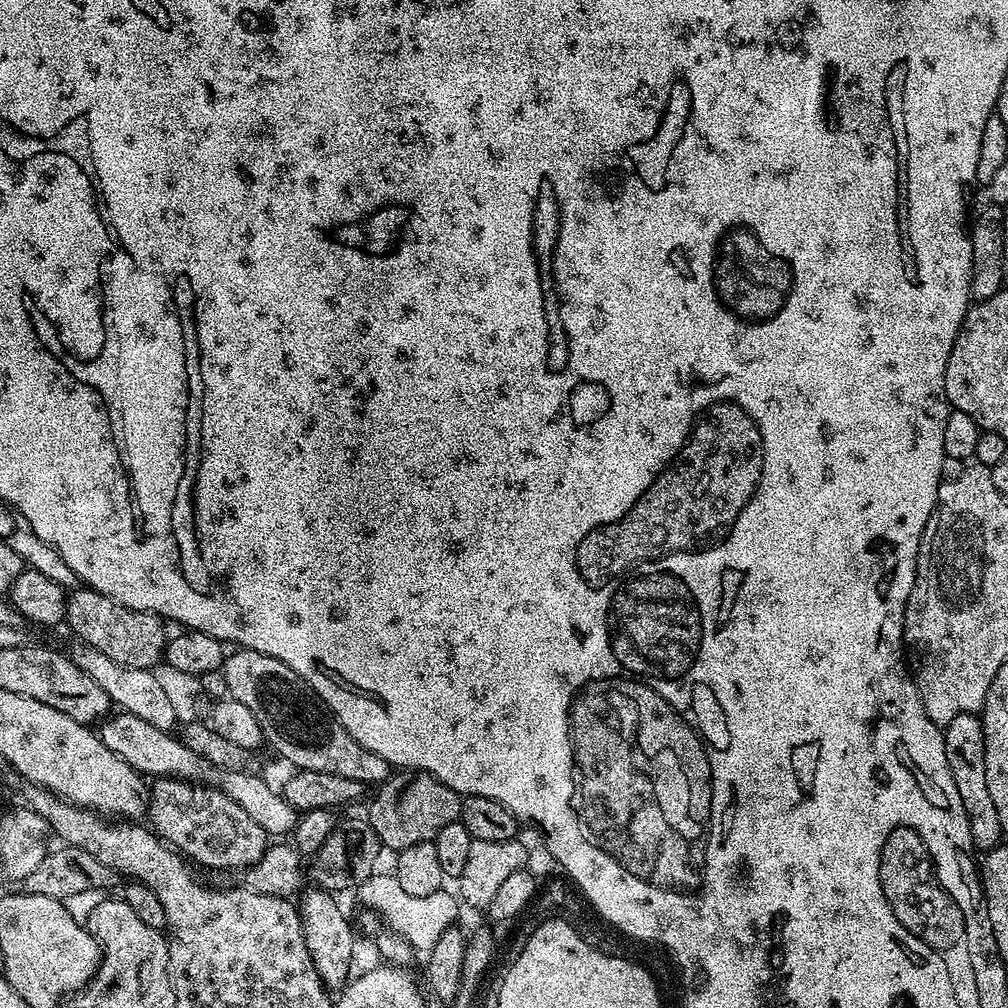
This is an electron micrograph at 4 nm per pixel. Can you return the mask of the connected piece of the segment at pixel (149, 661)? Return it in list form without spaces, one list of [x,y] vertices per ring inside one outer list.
[[[80,586],[68,596],[67,627],[72,627],[75,639],[81,644],[94,646],[94,650],[102,650],[106,658],[114,658],[122,666],[131,668],[157,667],[164,655],[166,635],[165,621],[152,612],[143,612],[122,606],[114,602],[114,598],[106,598],[106,594],[98,594],[93,588]]]

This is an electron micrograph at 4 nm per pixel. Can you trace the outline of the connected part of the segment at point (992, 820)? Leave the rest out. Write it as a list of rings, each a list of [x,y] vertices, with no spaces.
[[[958,714],[958,718],[951,720],[942,731],[946,742],[946,762],[950,766],[950,778],[954,778],[954,786],[958,786],[958,798],[962,798],[962,806],[970,822],[973,849],[997,848],[1005,833],[1002,830],[1002,822],[998,822],[998,810],[994,807],[994,798],[990,798],[986,783],[986,746],[981,717],[976,714]]]

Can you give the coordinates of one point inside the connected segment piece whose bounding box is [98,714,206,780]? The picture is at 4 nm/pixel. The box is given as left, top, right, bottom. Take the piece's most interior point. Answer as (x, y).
(145, 748)

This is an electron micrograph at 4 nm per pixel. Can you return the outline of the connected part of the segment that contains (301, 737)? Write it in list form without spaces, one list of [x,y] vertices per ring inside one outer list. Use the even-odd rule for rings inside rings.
[[[237,647],[225,655],[222,671],[228,696],[242,702],[254,714],[267,747],[272,747],[282,759],[289,760],[293,769],[336,774],[365,786],[379,786],[393,775],[393,765],[374,754],[374,750],[366,750],[366,746],[359,744],[339,724],[314,689],[294,674],[286,662],[258,654],[258,650]]]

